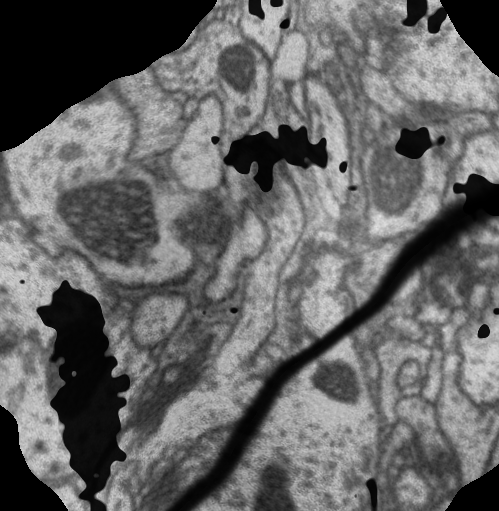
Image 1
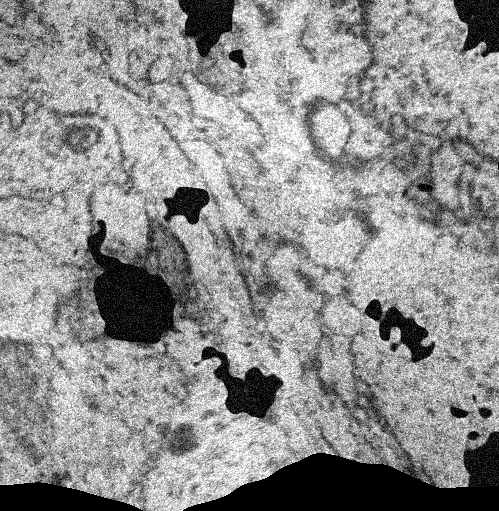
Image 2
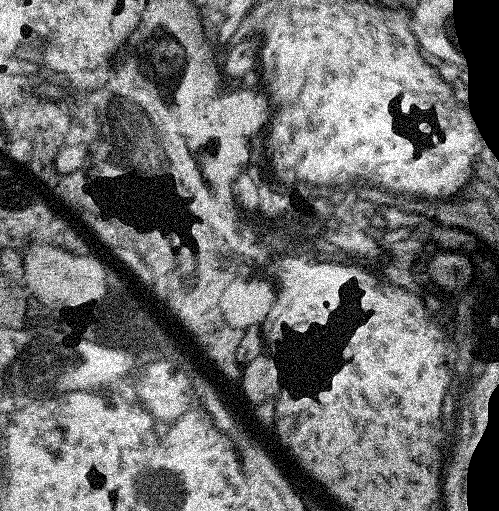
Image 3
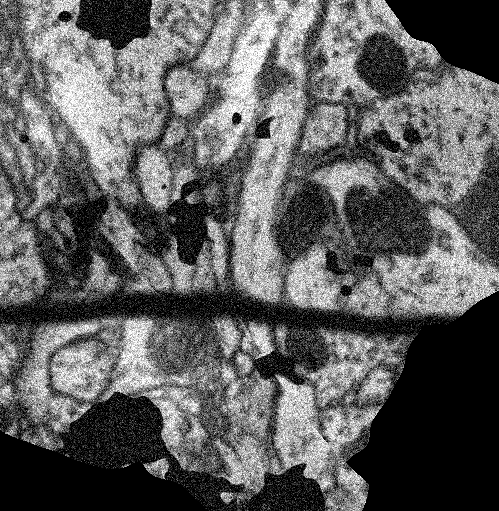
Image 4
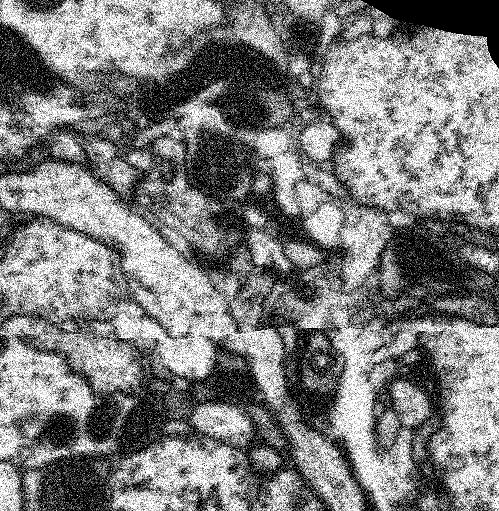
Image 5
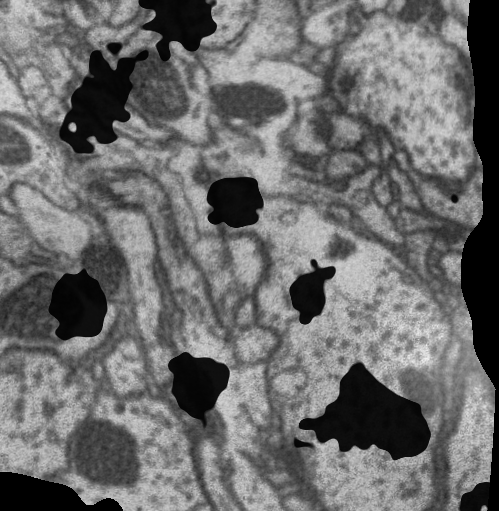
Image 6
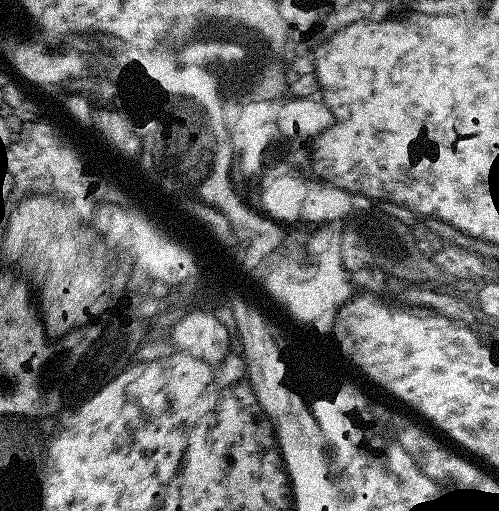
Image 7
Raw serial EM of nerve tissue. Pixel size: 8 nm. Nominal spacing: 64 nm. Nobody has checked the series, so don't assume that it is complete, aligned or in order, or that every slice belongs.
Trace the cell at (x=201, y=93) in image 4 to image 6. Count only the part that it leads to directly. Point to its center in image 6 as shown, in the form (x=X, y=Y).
(x=254, y=345)

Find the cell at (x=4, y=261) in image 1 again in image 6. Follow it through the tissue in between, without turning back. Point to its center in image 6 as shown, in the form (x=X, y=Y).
(x=18, y=419)

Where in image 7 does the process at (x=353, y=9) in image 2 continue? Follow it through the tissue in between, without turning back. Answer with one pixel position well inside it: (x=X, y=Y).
(x=307, y=85)

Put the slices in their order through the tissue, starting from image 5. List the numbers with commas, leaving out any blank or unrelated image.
5, 7, 2, 3, 4, 6, 1

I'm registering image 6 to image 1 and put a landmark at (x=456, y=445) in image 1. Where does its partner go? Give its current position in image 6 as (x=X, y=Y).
(x=462, y=213)

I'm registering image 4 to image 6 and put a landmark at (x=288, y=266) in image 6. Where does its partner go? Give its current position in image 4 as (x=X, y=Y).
(x=131, y=142)

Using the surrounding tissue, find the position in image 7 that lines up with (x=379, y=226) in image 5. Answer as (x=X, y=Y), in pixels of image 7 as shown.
(x=337, y=207)

